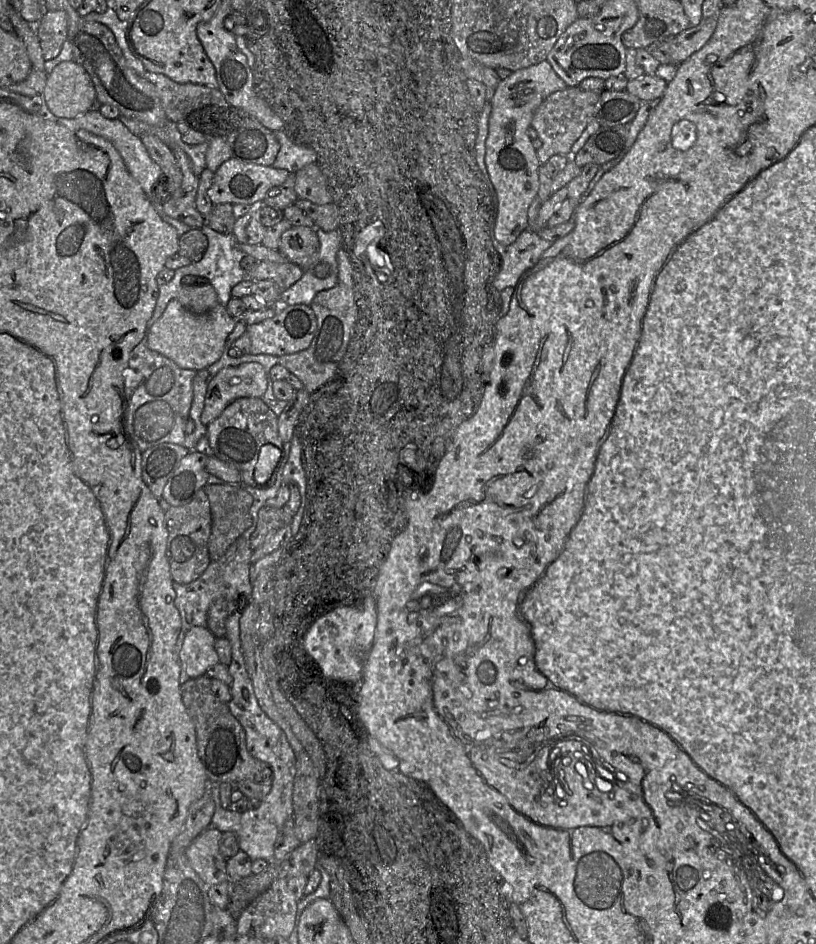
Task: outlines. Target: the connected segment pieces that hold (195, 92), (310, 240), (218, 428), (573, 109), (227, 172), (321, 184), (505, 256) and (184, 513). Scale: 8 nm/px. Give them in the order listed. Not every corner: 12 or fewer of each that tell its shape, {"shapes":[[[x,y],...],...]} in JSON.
{"shapes":[[[158,73],[155,86],[175,123],[202,106],[231,106],[218,88],[177,83]],[[292,226],[278,250],[304,270],[317,262],[315,227]],[[238,398],[207,425],[214,456],[254,479],[260,449],[283,449],[278,416]],[[569,86],[539,105],[531,125],[541,164],[569,155],[601,93]],[[230,158],[214,172],[214,205],[259,205],[290,173]],[[317,163],[295,173],[298,199],[323,205],[332,202]],[[527,229],[510,245],[494,236],[502,267],[494,280],[498,291],[517,286],[552,242]],[[200,489],[165,512],[173,582],[209,566],[210,503]]]}

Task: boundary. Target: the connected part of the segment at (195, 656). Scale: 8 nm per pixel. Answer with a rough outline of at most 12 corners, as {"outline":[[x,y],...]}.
{"outline":[[207,627],[186,633],[179,656],[190,678],[219,662]]}

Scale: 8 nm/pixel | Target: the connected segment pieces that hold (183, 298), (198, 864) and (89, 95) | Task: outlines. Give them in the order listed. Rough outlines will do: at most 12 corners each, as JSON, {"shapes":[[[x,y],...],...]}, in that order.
{"shapes":[[[210,283],[182,286],[175,298],[196,315],[219,304]],[[209,827],[185,850],[208,886],[229,879],[219,851],[222,832]],[[75,61],[48,74],[44,98],[60,118],[83,115],[97,101]]]}

